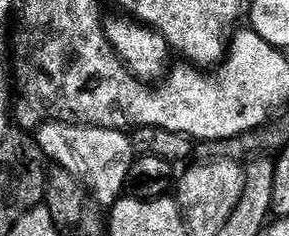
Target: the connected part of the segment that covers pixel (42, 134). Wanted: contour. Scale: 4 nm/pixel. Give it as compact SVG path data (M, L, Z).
M48 121L38 126L37 140L48 162L74 175L100 206L110 207L124 196L131 165L137 158L126 132L98 129L92 125L69 125L66 121Z

